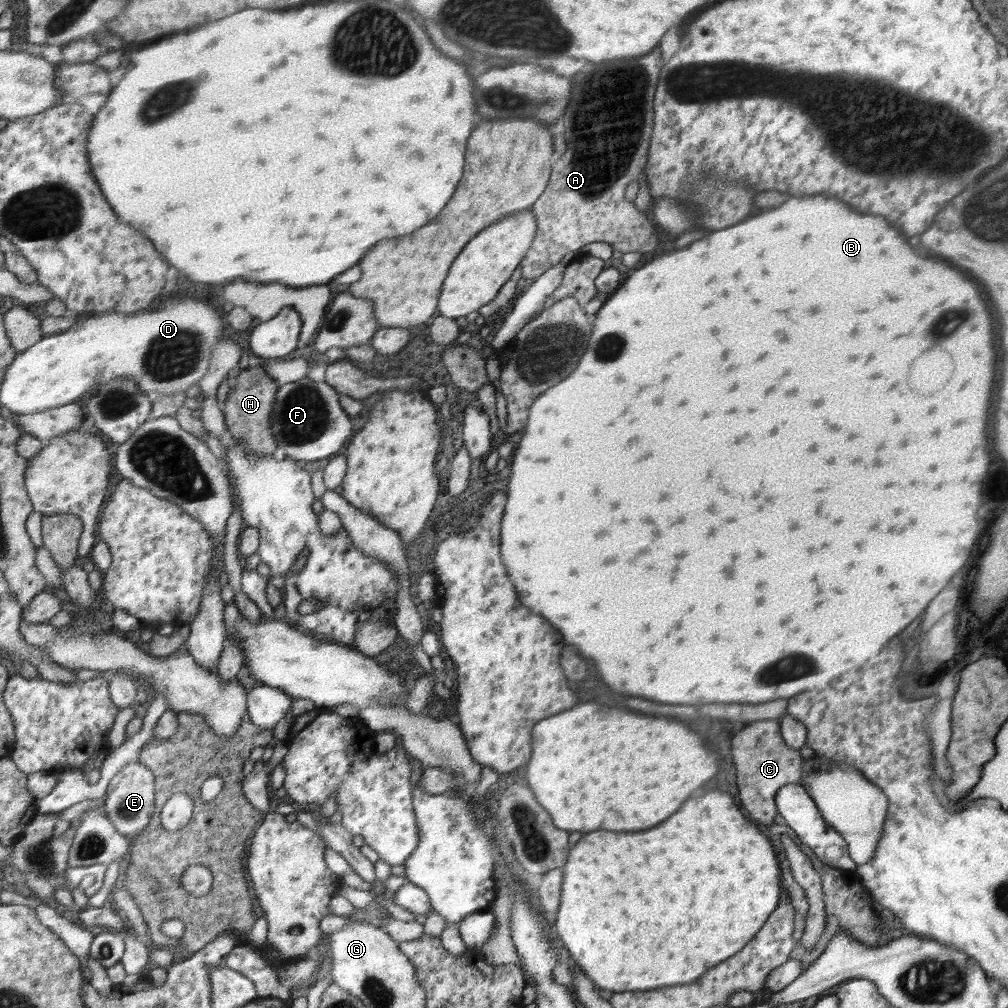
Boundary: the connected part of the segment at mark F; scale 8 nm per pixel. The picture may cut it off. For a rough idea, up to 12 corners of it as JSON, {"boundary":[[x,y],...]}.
{"boundary":[[279,386],[271,414],[286,458],[327,461],[352,434],[339,391]]}

